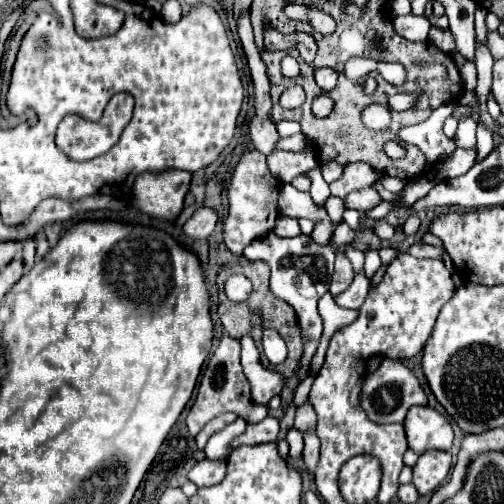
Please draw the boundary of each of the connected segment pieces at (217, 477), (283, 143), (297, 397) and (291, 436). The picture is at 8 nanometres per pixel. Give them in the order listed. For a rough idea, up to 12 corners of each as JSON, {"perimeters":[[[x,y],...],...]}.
{"perimeters":[[[204,459],[188,479],[196,487],[222,483],[226,461]],[[304,135],[280,139],[280,149],[298,151],[306,147]],[[315,376],[297,386],[293,399],[296,407],[308,399]],[[290,429],[286,441],[290,457],[302,457],[304,439],[296,429]]]}

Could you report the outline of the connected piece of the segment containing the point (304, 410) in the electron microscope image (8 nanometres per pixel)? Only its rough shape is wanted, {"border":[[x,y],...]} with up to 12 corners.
{"border":[[306,403],[296,411],[294,427],[304,435],[316,427],[316,413]]}

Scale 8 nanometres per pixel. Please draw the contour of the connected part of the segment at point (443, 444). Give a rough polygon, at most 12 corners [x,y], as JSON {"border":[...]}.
{"border":[[412,407],[404,421],[418,455],[450,451],[454,433],[432,407]]}

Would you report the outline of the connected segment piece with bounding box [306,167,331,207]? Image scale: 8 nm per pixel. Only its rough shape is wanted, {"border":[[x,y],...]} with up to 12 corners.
{"border":[[320,169],[306,173],[312,179],[310,195],[318,207],[330,197],[328,183]]}

